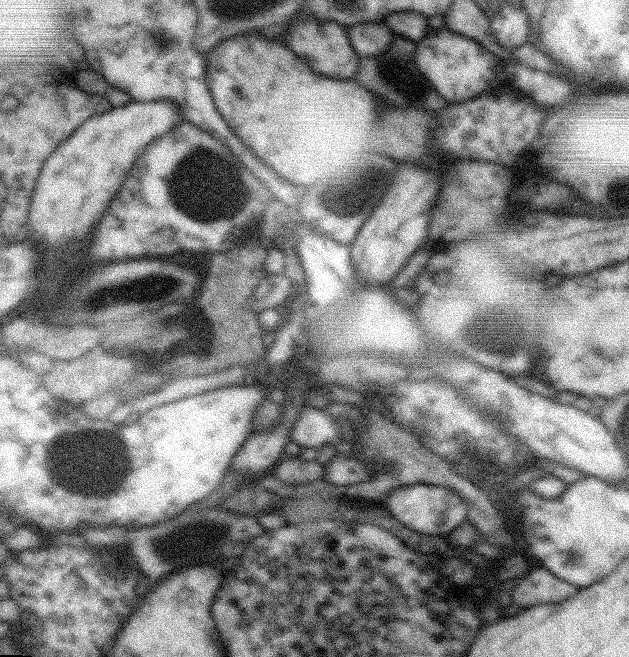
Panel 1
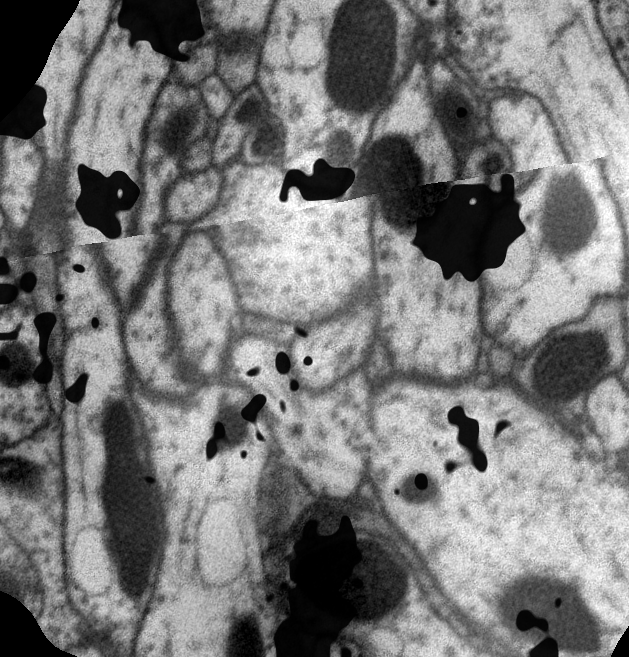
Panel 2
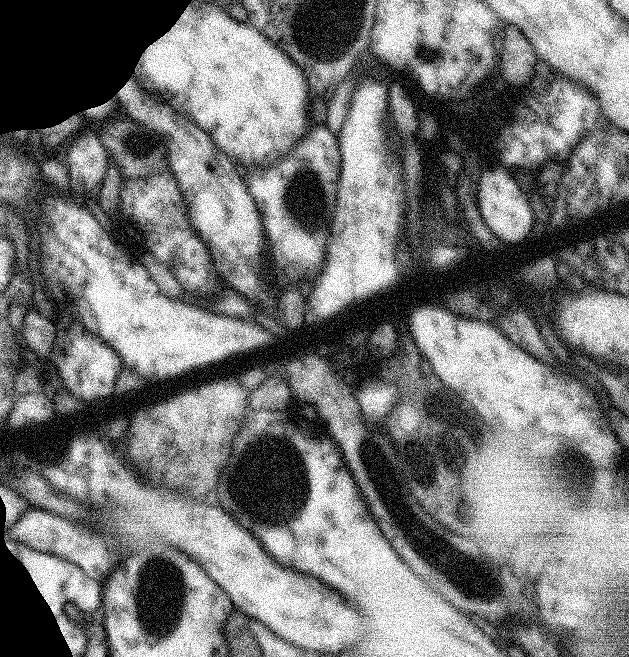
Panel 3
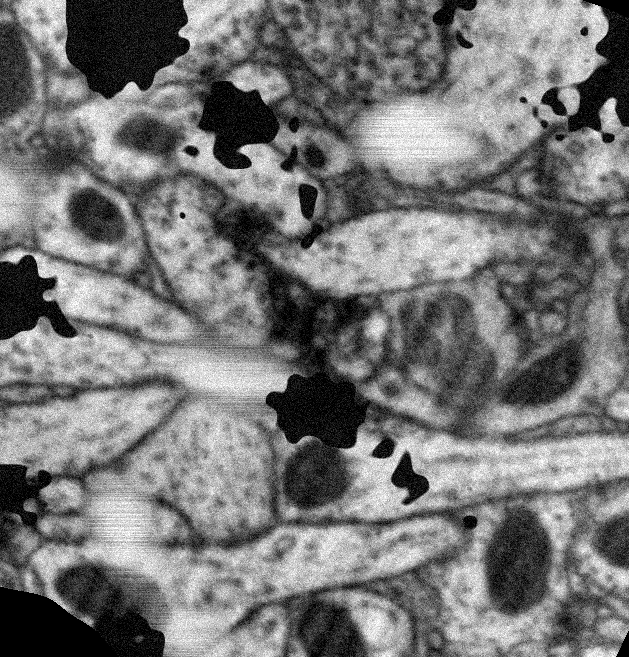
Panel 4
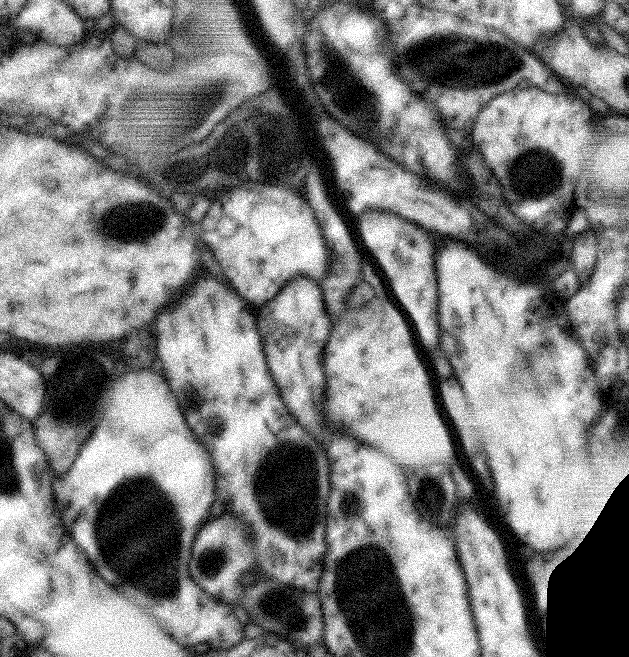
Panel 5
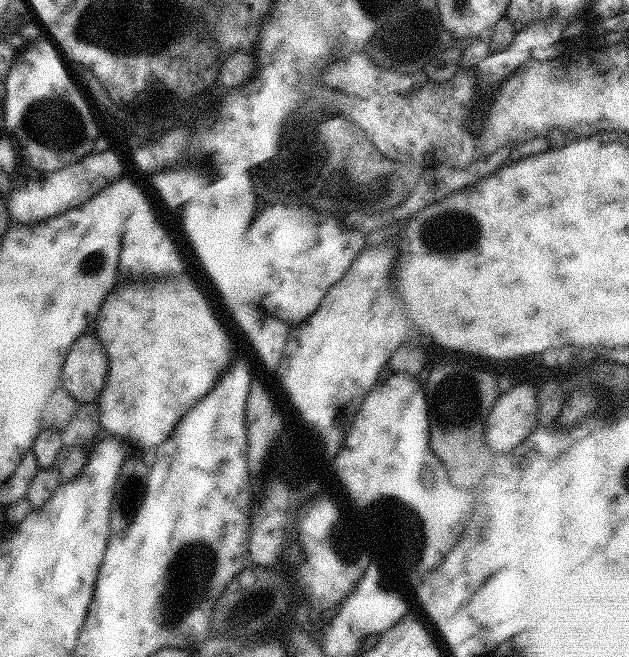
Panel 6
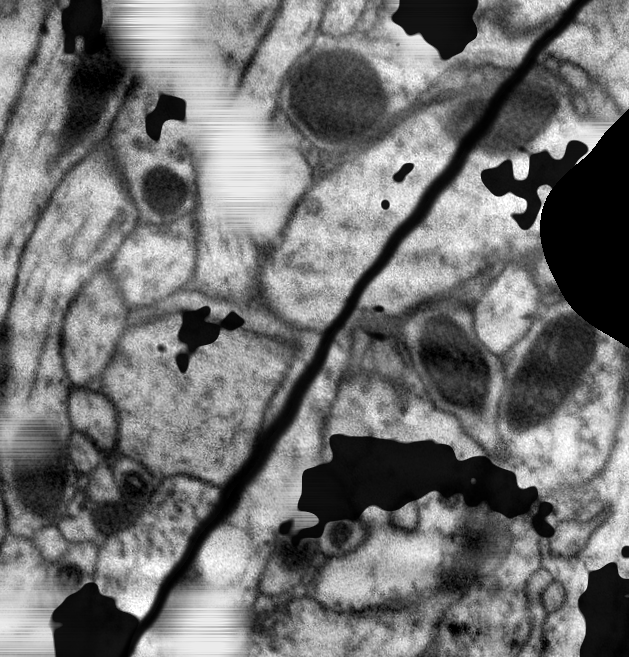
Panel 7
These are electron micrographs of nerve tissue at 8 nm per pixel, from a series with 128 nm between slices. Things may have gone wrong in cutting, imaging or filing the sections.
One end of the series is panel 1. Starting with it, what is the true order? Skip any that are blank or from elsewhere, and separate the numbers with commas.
1, 3, 4, 6, 5, 2, 7

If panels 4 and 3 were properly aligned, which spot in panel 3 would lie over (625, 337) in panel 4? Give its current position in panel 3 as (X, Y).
(585, 602)

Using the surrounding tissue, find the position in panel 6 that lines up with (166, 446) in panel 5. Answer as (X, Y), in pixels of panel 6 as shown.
(366, 471)

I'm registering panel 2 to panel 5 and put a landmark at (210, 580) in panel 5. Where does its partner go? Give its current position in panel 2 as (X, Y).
(491, 147)

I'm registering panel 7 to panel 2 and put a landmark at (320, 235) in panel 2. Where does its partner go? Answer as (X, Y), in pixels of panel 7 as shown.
(197, 411)

